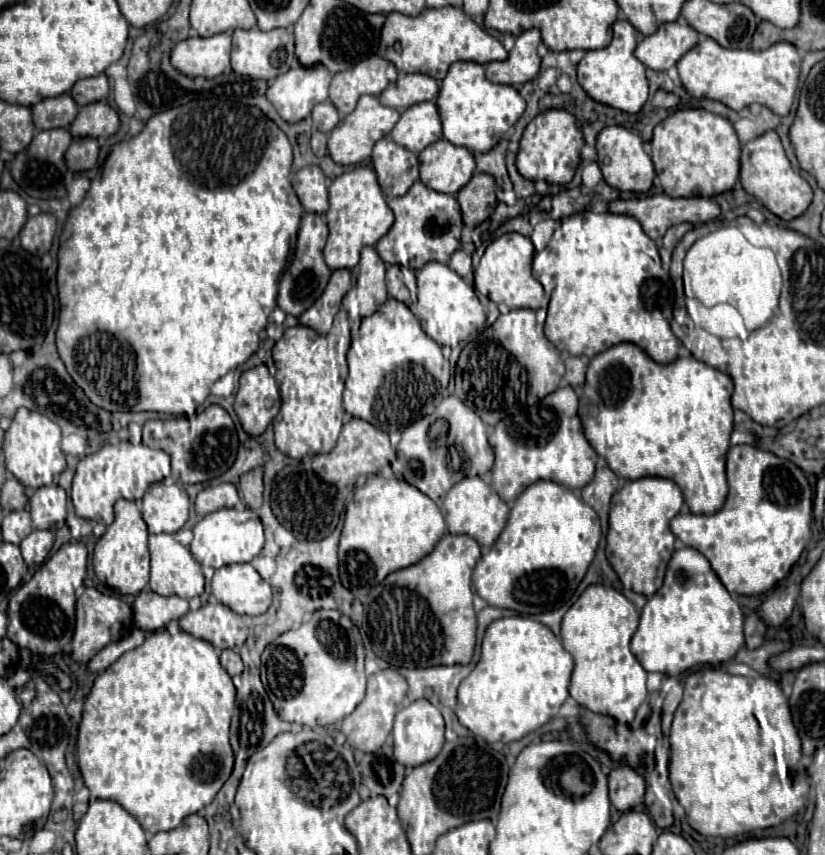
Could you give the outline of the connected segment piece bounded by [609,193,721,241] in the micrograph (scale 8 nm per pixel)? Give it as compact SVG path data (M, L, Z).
M657 193L657 195L647 195L647 197L637 197L637 199L629 199L629 201L613 201L609 203L609 211L611 213L625 213L625 215L631 215L635 217L643 231L655 241L659 237L665 235L665 231L673 225L679 225L679 223L705 223L705 221L713 221L719 217L721 213L721 207L715 199L709 199L709 197L691 197L691 199L673 199L665 193Z

